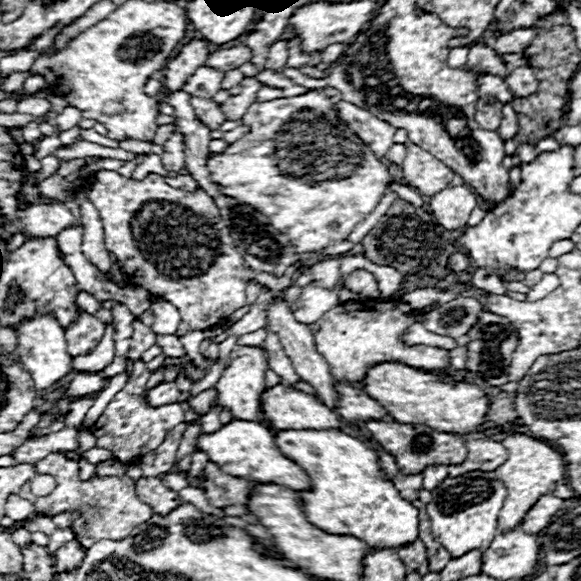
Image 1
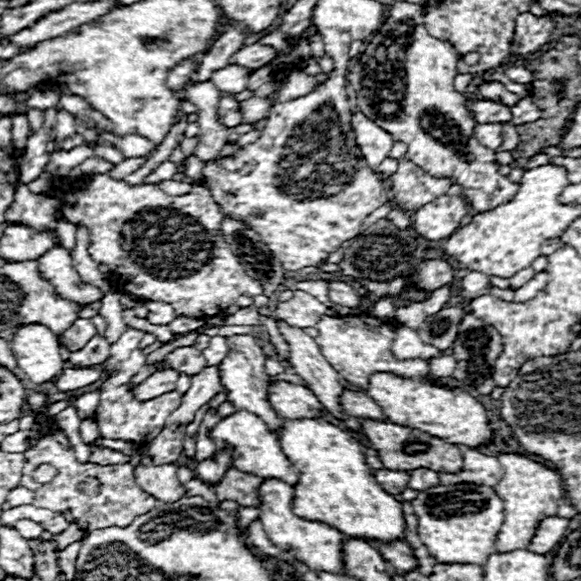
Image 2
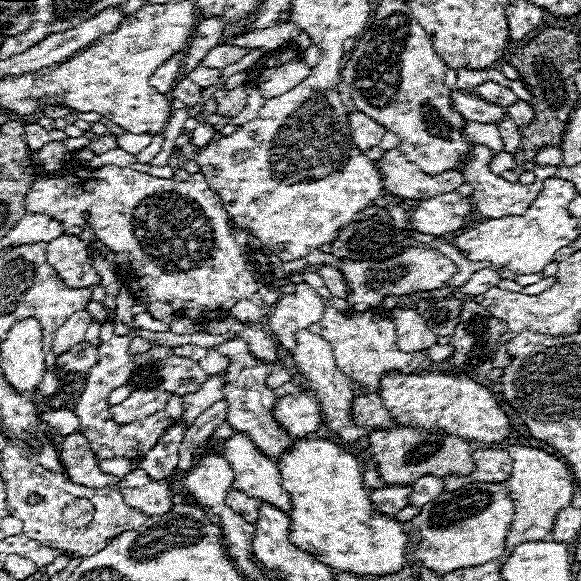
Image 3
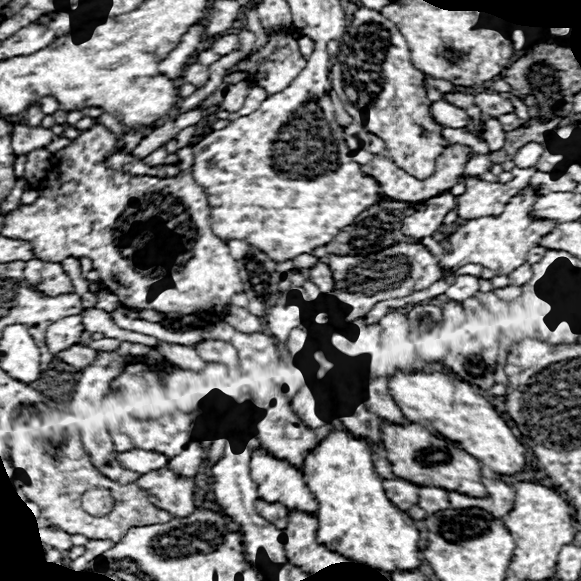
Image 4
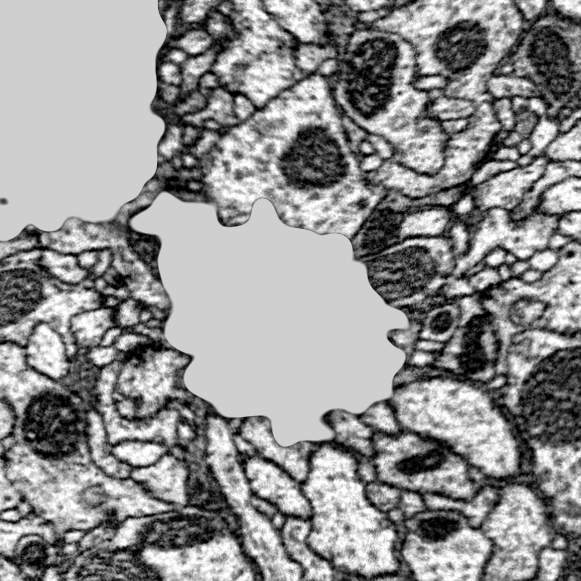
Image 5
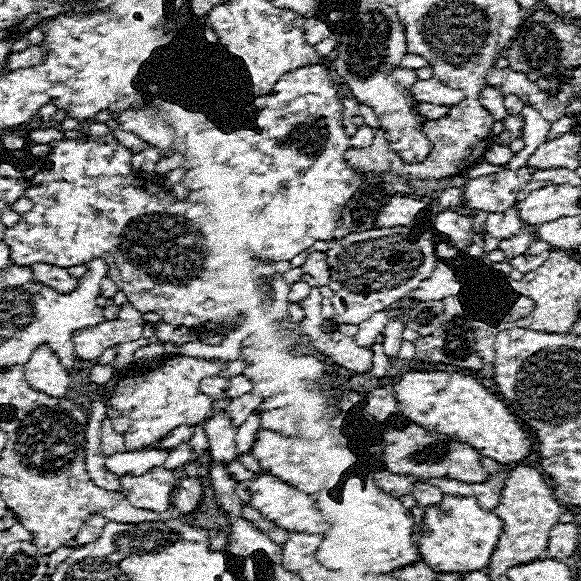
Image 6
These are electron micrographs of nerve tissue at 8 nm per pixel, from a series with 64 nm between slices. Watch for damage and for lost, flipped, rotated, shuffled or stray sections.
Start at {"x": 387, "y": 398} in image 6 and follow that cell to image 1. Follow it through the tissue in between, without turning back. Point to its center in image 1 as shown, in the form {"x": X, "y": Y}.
{"x": 355, "y": 404}

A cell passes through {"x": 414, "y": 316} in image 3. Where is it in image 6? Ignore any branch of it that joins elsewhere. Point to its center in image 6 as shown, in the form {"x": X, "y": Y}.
{"x": 393, "y": 333}

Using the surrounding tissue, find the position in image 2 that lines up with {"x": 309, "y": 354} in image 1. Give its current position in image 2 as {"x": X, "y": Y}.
{"x": 309, "y": 352}

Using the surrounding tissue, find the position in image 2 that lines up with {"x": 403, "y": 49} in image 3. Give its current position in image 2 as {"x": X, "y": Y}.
{"x": 408, "y": 55}

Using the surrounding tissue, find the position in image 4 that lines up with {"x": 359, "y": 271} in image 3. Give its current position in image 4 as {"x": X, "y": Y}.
{"x": 356, "y": 270}

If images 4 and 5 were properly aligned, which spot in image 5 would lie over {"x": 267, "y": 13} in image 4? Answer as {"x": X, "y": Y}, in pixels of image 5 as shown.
{"x": 248, "y": 15}

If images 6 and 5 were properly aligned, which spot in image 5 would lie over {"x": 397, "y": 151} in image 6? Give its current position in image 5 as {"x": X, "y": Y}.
{"x": 407, "y": 170}

